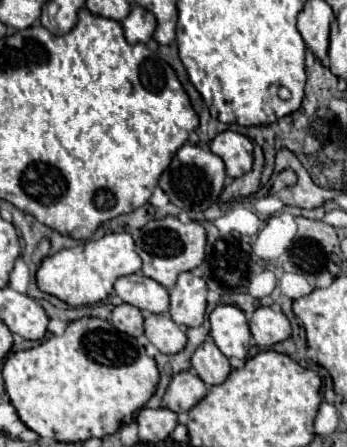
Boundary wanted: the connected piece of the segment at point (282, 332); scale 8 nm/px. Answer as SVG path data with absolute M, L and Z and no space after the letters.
M257 308L249 326L259 346L273 346L291 336L291 324L277 308Z

